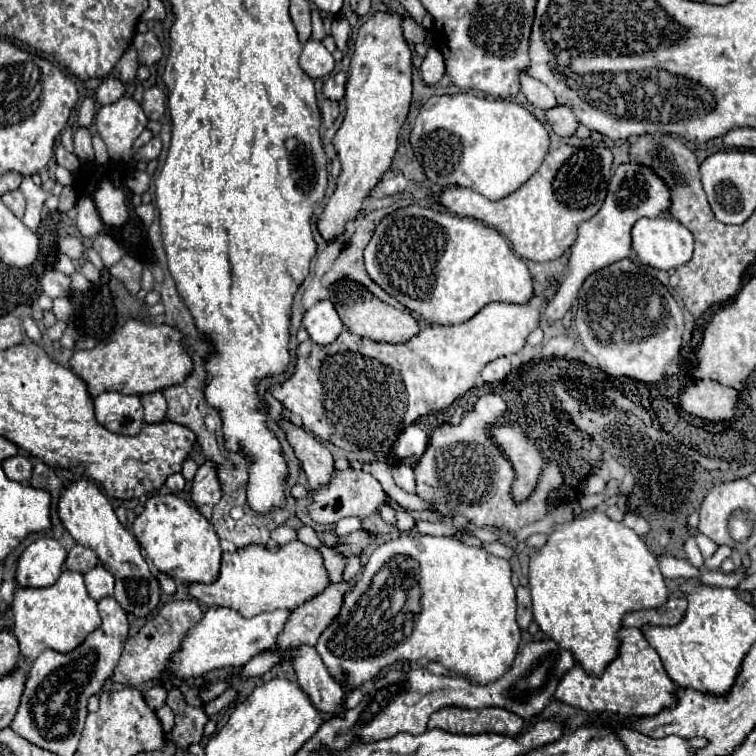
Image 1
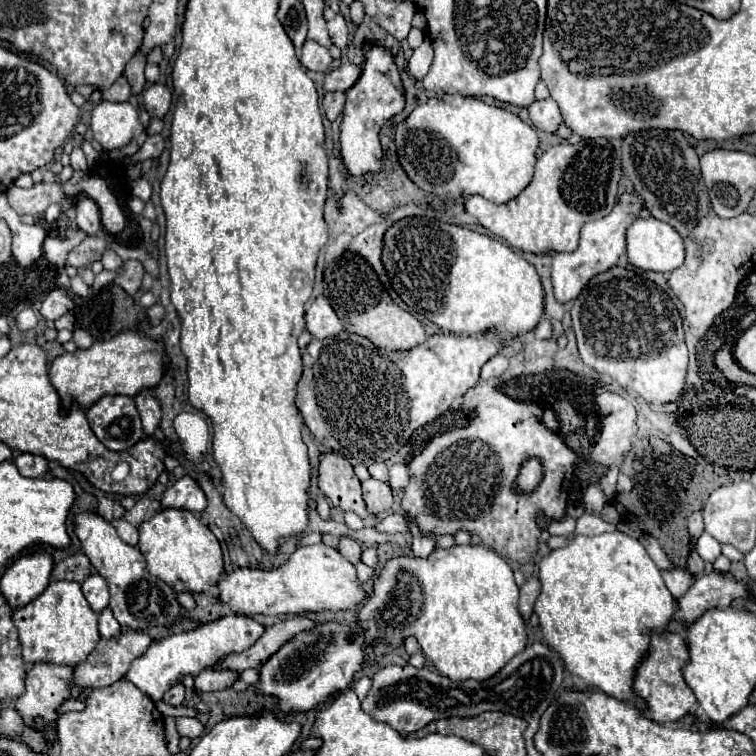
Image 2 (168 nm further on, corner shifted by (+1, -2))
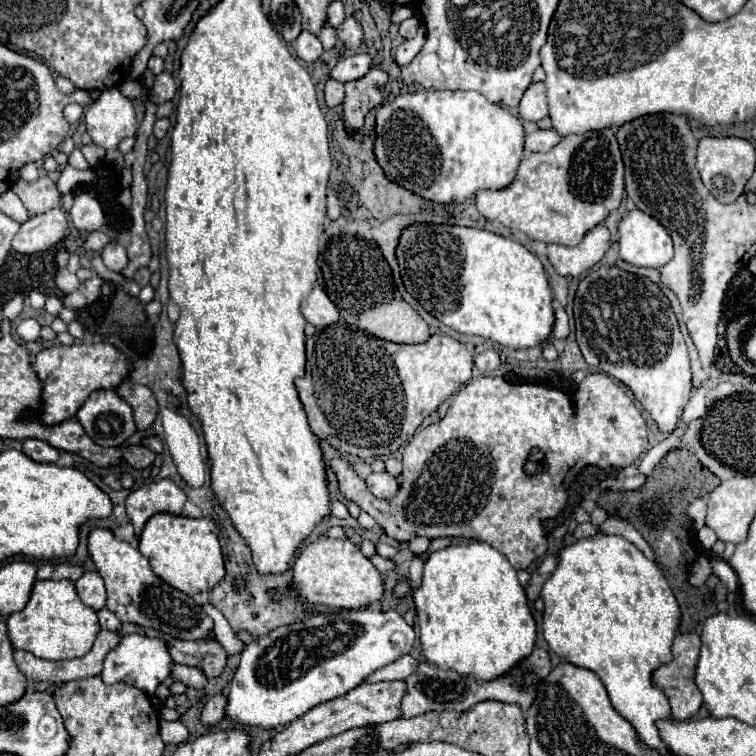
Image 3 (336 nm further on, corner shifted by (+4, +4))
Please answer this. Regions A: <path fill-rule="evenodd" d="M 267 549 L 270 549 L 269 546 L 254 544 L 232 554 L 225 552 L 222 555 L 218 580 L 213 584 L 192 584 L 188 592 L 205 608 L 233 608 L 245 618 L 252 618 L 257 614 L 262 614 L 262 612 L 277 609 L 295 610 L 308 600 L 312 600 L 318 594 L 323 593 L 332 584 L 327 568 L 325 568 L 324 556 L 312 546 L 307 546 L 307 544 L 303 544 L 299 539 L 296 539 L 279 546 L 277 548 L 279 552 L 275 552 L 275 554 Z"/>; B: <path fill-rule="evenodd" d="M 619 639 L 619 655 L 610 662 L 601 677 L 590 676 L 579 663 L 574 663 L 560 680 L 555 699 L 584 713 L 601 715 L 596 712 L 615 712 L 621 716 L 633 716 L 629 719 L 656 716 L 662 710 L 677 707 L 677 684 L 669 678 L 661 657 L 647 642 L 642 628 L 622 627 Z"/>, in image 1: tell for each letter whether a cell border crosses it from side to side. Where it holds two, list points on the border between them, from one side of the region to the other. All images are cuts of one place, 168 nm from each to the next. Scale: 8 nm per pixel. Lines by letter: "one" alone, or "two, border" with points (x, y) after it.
A: one
B: one

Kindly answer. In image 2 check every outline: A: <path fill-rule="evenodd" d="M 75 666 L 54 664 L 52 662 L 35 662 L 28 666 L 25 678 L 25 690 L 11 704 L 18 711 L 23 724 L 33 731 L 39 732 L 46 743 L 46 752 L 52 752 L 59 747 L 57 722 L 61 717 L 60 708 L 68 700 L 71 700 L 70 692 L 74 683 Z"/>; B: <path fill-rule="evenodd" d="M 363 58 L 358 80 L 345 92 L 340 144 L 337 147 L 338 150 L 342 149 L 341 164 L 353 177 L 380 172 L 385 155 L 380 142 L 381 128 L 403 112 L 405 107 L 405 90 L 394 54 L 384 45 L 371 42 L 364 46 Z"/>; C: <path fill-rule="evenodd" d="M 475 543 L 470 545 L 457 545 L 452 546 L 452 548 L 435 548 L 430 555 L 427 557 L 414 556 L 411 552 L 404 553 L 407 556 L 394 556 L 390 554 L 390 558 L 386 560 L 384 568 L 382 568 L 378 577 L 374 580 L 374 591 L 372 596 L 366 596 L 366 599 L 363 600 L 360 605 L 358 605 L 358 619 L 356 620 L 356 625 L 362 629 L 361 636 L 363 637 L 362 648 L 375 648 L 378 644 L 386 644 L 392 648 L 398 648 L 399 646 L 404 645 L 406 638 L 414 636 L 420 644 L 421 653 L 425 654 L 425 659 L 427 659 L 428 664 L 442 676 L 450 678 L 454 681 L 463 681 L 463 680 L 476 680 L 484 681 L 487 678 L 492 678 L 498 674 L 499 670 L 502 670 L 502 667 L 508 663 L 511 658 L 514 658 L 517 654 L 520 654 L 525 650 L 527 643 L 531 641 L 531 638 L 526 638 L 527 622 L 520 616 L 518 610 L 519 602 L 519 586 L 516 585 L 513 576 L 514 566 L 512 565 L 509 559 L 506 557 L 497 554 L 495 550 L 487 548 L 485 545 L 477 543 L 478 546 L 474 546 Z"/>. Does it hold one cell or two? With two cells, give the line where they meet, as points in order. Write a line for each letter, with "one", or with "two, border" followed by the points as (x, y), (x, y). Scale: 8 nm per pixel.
A: one
B: one
C: one

